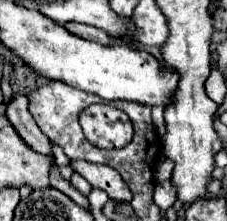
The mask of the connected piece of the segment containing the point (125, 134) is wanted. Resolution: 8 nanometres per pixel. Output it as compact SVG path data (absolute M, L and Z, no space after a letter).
M91 104L79 116L85 138L97 148L123 148L133 136L131 120L125 112L107 106Z

